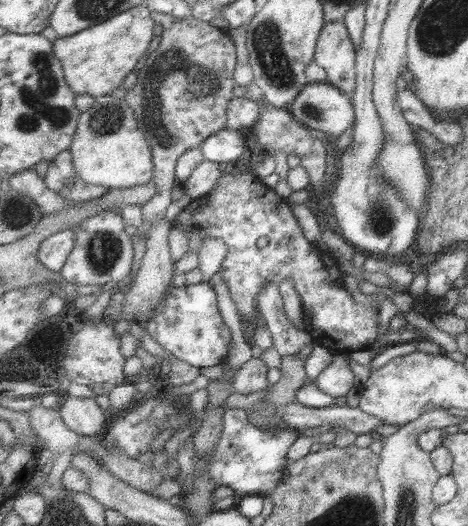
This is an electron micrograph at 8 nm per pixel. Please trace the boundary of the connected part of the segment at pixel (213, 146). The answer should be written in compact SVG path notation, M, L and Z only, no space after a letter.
M226 128L208 138L202 147L208 160L234 164L246 151L246 139L240 130Z

